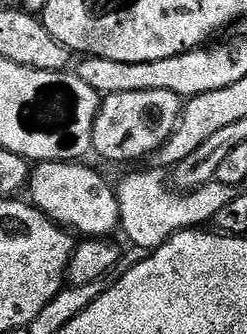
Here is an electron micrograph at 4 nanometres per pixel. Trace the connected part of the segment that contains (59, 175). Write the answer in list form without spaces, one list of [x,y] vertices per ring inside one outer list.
[[[82,160],[37,163],[32,170],[28,198],[34,207],[44,211],[57,226],[65,226],[78,236],[104,238],[113,235],[113,230],[119,229],[118,196],[115,187],[109,186],[92,167],[85,166],[86,164]]]

